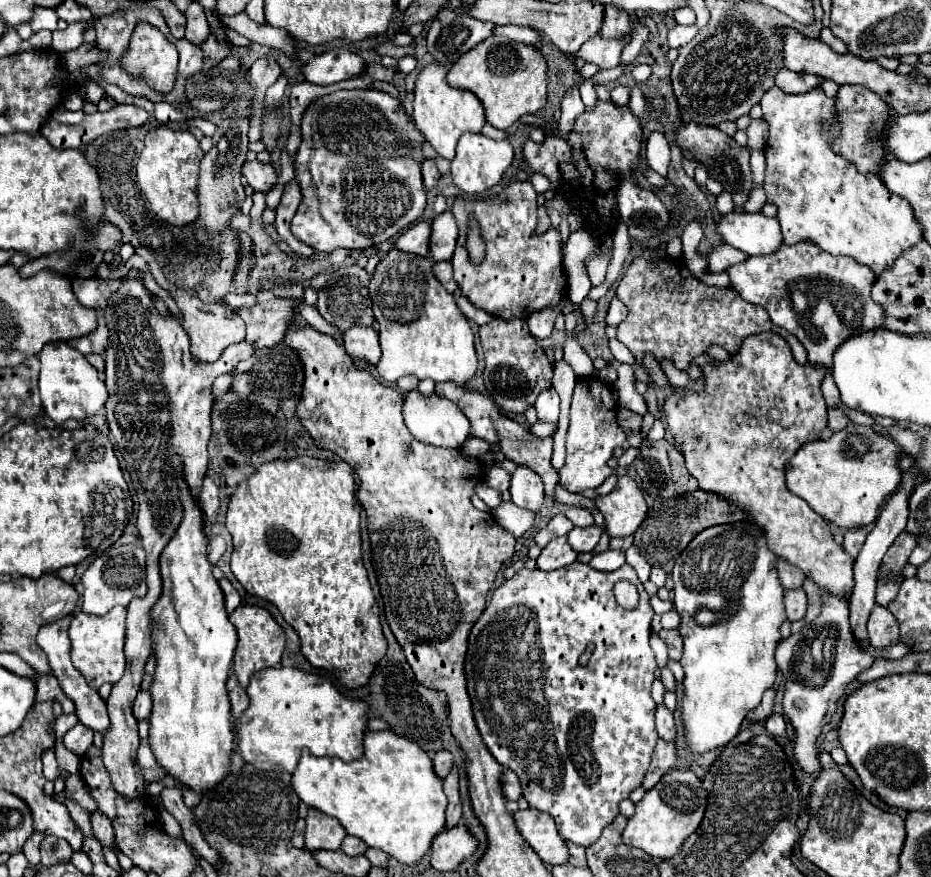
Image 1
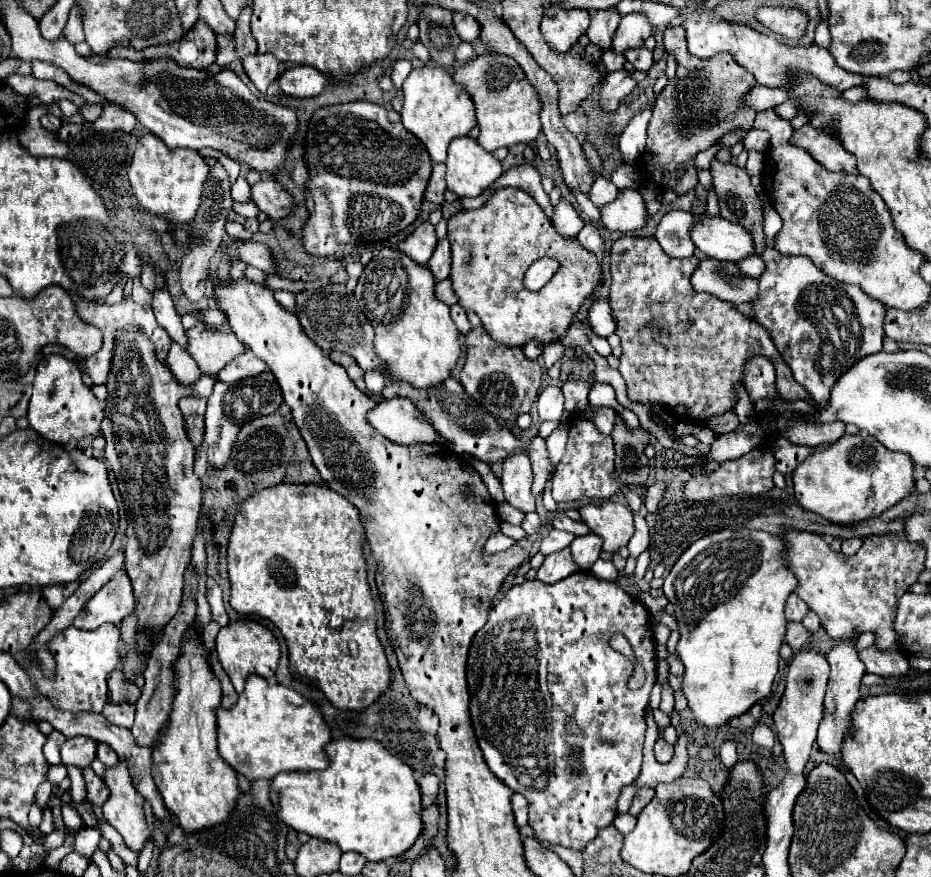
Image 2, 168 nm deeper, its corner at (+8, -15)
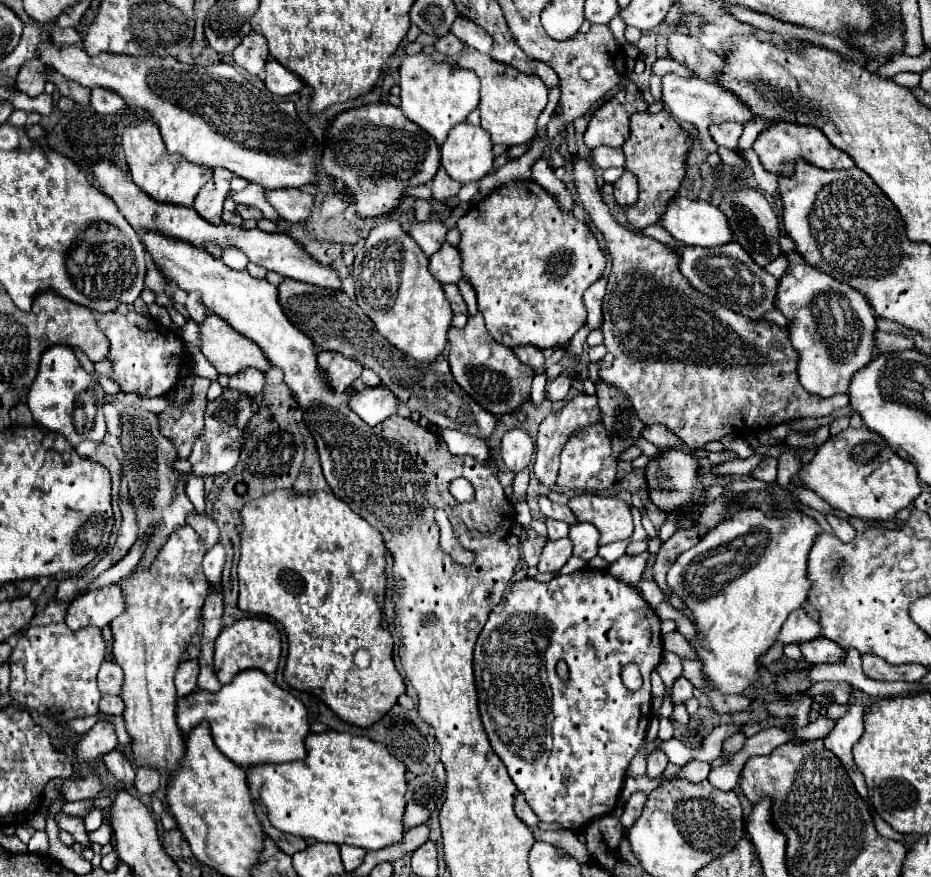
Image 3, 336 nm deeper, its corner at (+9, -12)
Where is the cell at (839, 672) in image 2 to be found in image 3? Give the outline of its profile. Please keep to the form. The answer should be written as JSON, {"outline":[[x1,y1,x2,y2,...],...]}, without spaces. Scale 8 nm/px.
{"outline":[[849,703,849,713,845,717,837,719,835,729,825,737,825,747,831,749,841,759,841,763,845,765,851,781,855,783,857,793,865,799,867,805,871,805,869,795,867,795,865,779,863,779,861,771,857,769,857,765,853,761,853,755,851,755,853,745,863,735,863,713,865,713,865,707,861,707,857,703]]}

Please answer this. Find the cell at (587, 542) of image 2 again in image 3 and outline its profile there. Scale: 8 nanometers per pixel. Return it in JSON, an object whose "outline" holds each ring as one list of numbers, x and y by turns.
{"outline":[[575,523,569,527,569,539,573,541,573,555,591,561,599,549,599,533,595,525]]}

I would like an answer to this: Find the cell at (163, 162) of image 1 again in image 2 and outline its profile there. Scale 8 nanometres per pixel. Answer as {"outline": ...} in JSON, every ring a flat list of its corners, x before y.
{"outline":[[150,132,138,140,132,164,128,168,128,180,138,204,152,216,160,216,174,226,184,226,194,220,206,176,208,164,196,150,188,148,170,150,166,148,166,144,162,144,162,140,158,140,158,136]]}

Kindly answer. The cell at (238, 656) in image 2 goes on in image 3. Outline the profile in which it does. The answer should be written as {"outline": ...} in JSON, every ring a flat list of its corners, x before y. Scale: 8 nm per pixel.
{"outline":[[259,617,239,619,235,625,225,627,215,641,215,675,225,685,243,669,261,669,271,675,281,657,281,635,273,623]]}

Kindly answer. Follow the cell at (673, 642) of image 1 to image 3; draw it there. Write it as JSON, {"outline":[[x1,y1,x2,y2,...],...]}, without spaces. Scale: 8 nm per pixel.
{"outline":[[677,677,671,689,671,701,675,703,685,703,693,697,693,685,685,677]]}

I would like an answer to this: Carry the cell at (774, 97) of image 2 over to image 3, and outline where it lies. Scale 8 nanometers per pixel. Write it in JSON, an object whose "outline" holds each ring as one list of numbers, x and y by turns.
{"outline":[[665,75,663,77,663,91,661,91,661,99,667,107,667,111,679,119,679,121,689,121,693,125,697,125,698,138,700,145,708,153,717,151,718,146,710,137,708,127,709,123,723,123,723,121,737,121,737,123,745,123,751,119,749,109,745,109,737,97,733,97,731,93,725,93,725,89,717,89,717,85,713,85,713,81,705,81,705,79,683,79,677,75]]}

